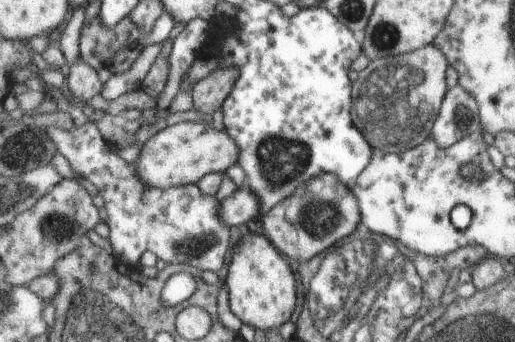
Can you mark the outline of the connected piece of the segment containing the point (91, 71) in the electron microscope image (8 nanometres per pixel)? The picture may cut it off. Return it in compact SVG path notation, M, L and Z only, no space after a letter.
M80 57L69 67L65 89L70 92L76 102L83 103L96 98L104 92L104 84L100 80L100 74L88 63L82 63Z

